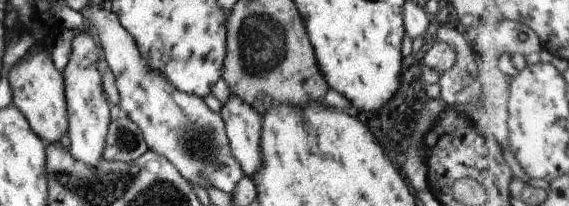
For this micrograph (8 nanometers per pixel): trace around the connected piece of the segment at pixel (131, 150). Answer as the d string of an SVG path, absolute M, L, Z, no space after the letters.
M124 113L120 114L116 120L110 120L107 142L105 144L102 158L108 161L133 162L133 160L143 156L148 149L139 126Z

